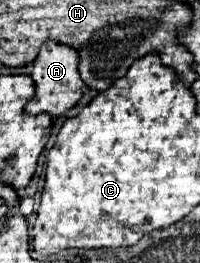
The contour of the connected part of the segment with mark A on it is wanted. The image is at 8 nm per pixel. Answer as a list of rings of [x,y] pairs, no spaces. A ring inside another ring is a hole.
[[[50,40],[44,42],[44,46],[40,48],[40,52],[34,60],[34,70],[32,70],[36,94],[26,104],[24,110],[32,116],[36,116],[40,112],[48,112],[50,116],[62,116],[68,108],[78,104],[78,100],[82,96],[82,86],[84,86],[84,82],[80,80],[80,74],[78,74],[78,62],[80,62],[80,54],[76,52],[76,48],[68,48],[60,42],[50,42]]]

